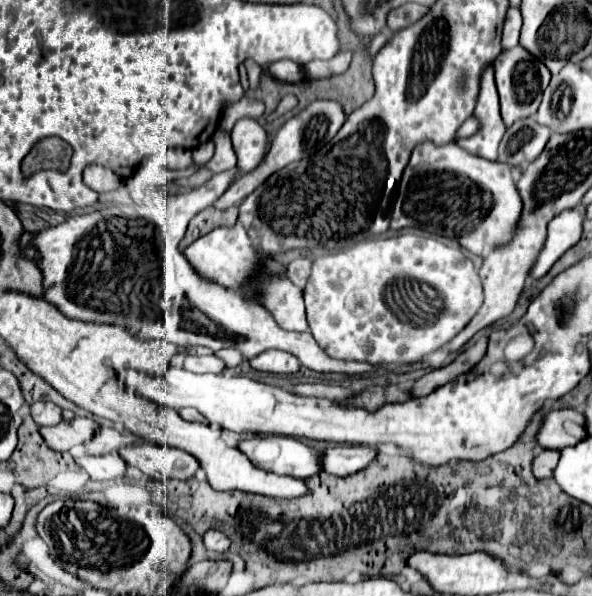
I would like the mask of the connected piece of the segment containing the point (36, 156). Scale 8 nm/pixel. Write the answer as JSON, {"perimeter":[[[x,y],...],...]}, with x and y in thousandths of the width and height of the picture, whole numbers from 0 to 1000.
{"perimeter":[[[103,232],[69,235],[39,268],[39,292],[52,295],[66,285],[110,285],[120,268],[120,245]]]}

